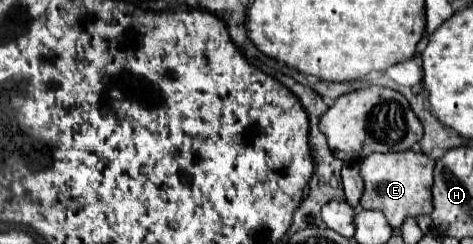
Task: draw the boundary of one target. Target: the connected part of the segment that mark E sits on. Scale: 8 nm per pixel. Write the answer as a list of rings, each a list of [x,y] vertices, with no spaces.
[[[397,152],[397,154],[369,154],[367,160],[361,160],[361,178],[365,182],[365,192],[361,196],[361,208],[365,210],[379,210],[385,214],[387,222],[397,228],[403,224],[405,218],[417,216],[417,214],[431,214],[433,202],[431,202],[431,184],[433,184],[433,168],[435,162],[423,154],[423,152]]]

